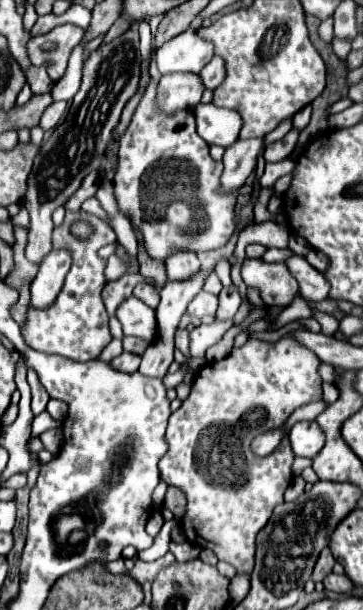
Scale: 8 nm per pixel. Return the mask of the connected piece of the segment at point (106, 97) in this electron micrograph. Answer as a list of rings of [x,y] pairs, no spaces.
[[[127,29],[123,35],[119,35],[109,45],[103,45],[97,51],[93,51],[91,57],[87,59],[85,67],[83,67],[81,89],[73,97],[73,103],[69,107],[65,121],[61,125],[57,125],[53,129],[53,133],[49,135],[49,139],[41,145],[41,151],[35,157],[35,165],[33,165],[33,171],[29,175],[29,187],[27,187],[27,195],[25,195],[25,209],[29,211],[29,217],[31,217],[31,225],[29,225],[29,233],[27,233],[27,247],[25,247],[25,257],[29,261],[39,265],[41,259],[51,251],[51,231],[53,231],[51,215],[53,215],[53,211],[57,207],[65,205],[67,199],[79,189],[83,177],[87,173],[91,173],[93,169],[97,169],[99,163],[103,161],[107,141],[111,139],[111,133],[119,123],[119,117],[121,117],[125,103],[135,95],[137,85],[139,85],[139,77],[141,77],[141,55],[139,55],[139,33],[137,33],[137,29]]]

